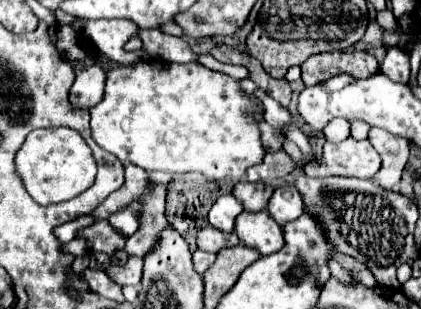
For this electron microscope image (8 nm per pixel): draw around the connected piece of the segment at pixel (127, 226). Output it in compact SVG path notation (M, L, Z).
M132 202L128 208L112 214L108 218L108 224L120 234L132 236L138 230L138 214L140 214L140 202Z

